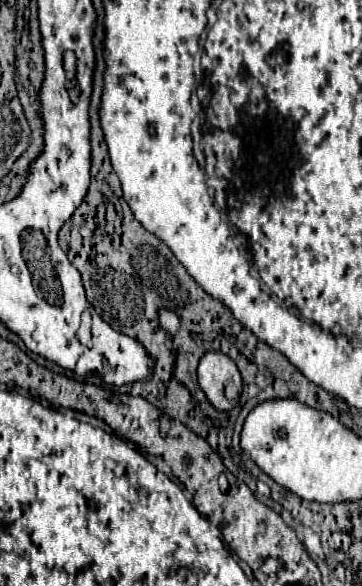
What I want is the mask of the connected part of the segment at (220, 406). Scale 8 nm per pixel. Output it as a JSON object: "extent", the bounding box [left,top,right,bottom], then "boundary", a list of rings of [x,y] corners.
{"extent":[198,351,242,411],"boundary":[[[220,351],[204,353],[198,365],[198,383],[206,393],[208,401],[218,411],[230,411],[238,401],[238,399],[226,397],[226,385],[230,381],[236,383],[236,387],[242,387],[242,377],[236,363]]]}

